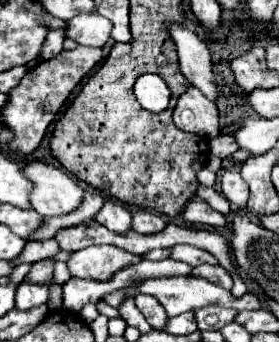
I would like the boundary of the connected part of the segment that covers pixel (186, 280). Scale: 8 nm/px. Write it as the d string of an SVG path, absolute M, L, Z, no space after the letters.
M174 277L174 279L148 279L146 283L138 283L140 285L140 293L148 293L154 295L158 301L162 301L162 307L166 309L168 317L176 317L184 311L194 311L200 307L208 307L208 305L220 305L220 307L232 307L232 309L258 309L260 301L254 293L244 293L242 297L234 297L230 291L206 281L206 279L198 279L198 277Z

